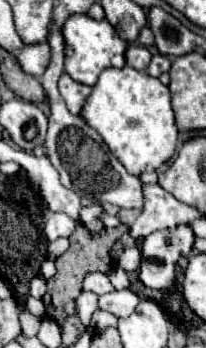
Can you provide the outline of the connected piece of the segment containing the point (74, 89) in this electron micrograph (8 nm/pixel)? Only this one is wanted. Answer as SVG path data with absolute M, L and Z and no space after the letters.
M62 73L62 75L60 75L58 89L60 89L62 99L66 101L68 111L70 111L70 113L74 113L74 115L80 115L82 103L86 101L86 97L90 95L90 91L92 91L92 89L90 89L88 85L82 85L82 83L74 81L68 73Z

